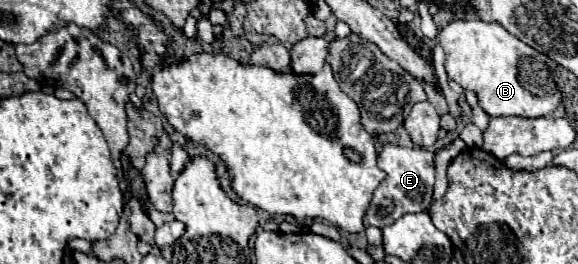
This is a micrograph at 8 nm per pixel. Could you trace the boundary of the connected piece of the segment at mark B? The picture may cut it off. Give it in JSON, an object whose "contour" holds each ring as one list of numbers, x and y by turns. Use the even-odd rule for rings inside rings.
{"contour":[[456,20,444,26,438,34,438,42,446,54,446,72,452,80,456,80,464,90,472,90,478,96,478,106,488,116,524,116,524,118,540,118,550,114,562,98,562,80,556,72,556,64,546,56,512,36,500,24,484,22,484,20]]}

